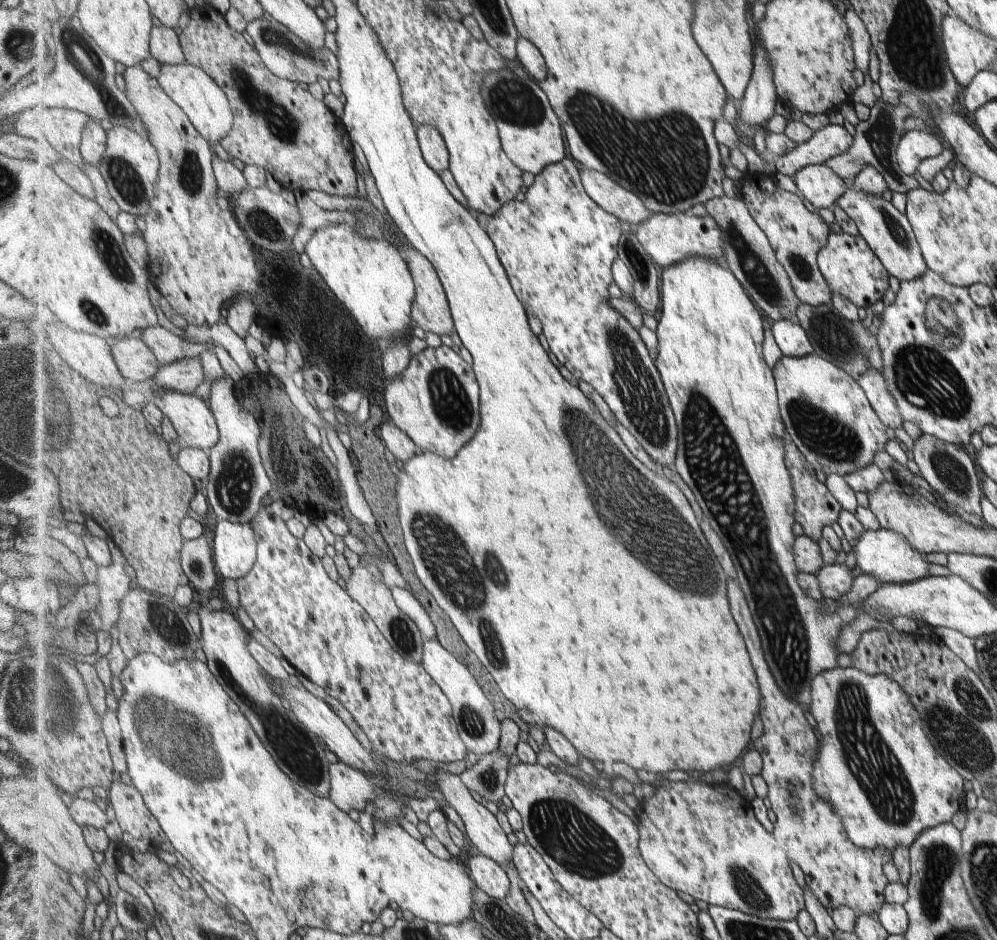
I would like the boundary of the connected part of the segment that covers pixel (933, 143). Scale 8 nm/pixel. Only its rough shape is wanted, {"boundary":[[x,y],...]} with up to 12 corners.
{"boundary":[[905,131],[895,150],[899,170],[913,176],[919,162],[941,154],[937,136]]}

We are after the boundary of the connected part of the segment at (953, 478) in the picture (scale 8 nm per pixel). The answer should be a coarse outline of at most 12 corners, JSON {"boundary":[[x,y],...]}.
{"boundary":[[921,433],[911,458],[947,505],[981,515],[969,456]]}

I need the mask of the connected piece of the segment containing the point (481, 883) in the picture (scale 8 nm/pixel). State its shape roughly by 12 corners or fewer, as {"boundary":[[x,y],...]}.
{"boundary":[[485,855],[468,856],[470,877],[489,896],[511,894],[509,876]]}

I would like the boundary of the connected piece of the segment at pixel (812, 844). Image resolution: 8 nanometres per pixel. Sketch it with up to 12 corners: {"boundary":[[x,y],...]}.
{"boundary":[[738,578],[731,610],[762,687],[752,747],[774,837],[825,908],[884,905],[891,850],[851,842],[815,792],[822,742],[775,682]]}

